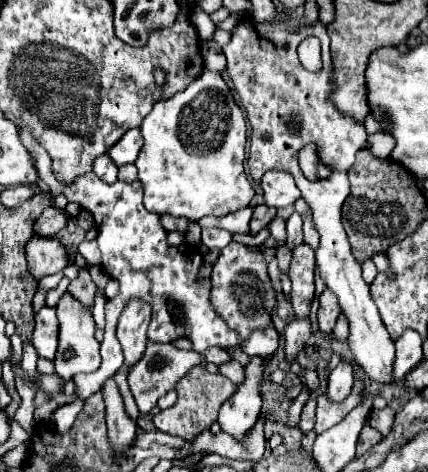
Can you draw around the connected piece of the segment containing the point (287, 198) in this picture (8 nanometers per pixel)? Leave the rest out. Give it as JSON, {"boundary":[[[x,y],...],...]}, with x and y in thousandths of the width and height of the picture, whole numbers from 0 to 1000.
{"boundary":[[[647,360],[619,364],[610,377],[610,398],[619,432],[633,441],[666,441],[680,436],[694,419],[703,419],[703,407],[685,373],[671,364],[647,364]]]}

